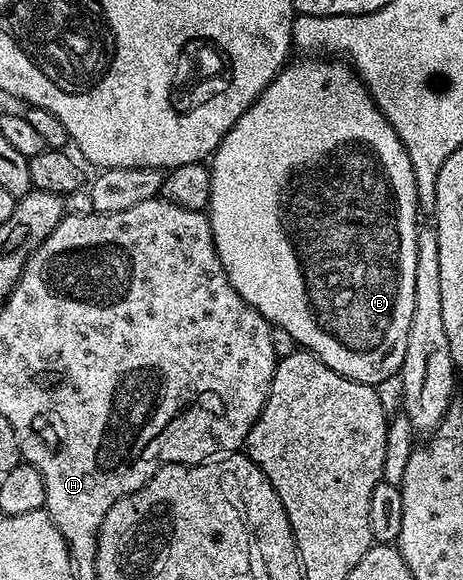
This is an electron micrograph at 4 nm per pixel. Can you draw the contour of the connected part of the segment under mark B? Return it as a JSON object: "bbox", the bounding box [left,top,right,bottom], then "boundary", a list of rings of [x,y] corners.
{"bbox":[208,59,420,387],"boundary":[[[302,59],[291,60],[274,77],[272,83],[236,119],[236,123],[224,135],[218,149],[208,161],[212,187],[208,216],[214,246],[220,255],[220,263],[236,291],[271,326],[283,328],[292,335],[298,347],[314,354],[325,365],[332,367],[340,375],[356,383],[382,387],[389,377],[399,376],[404,363],[404,350],[408,347],[408,327],[412,327],[412,307],[416,299],[416,235],[420,228],[416,191],[416,179],[408,151],[400,143],[400,135],[388,123],[386,116],[378,109],[378,104],[370,97],[361,77],[345,60]]]}

